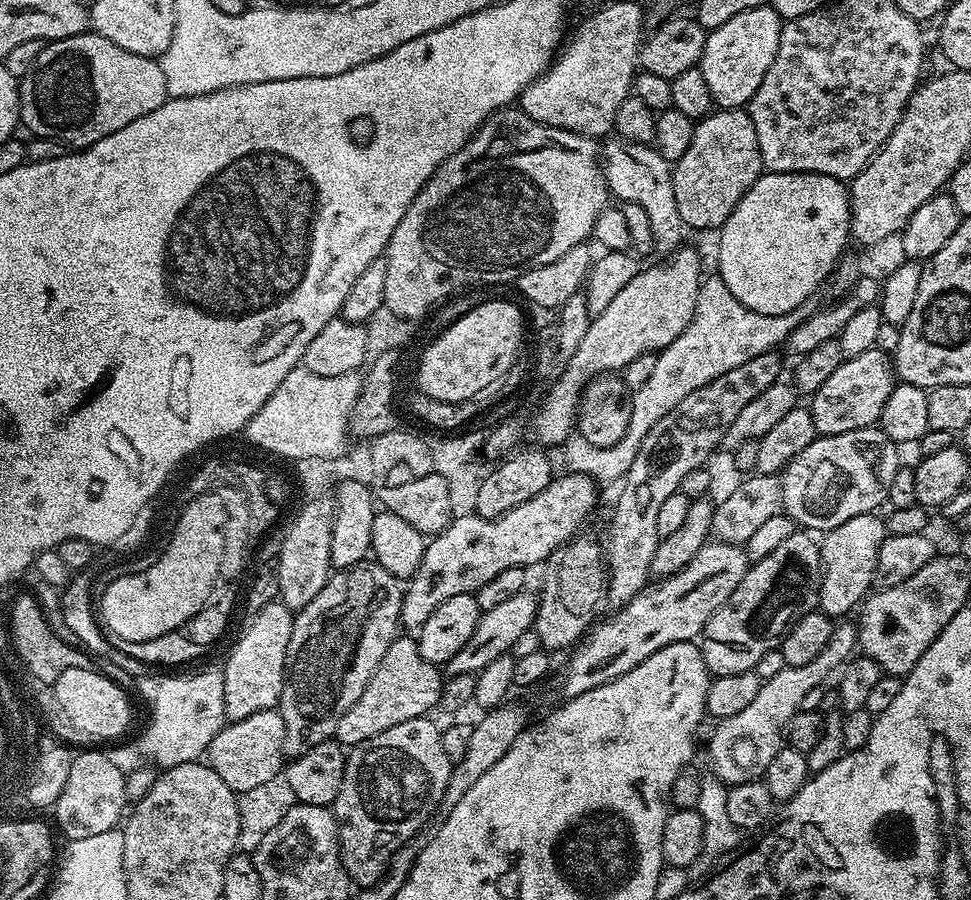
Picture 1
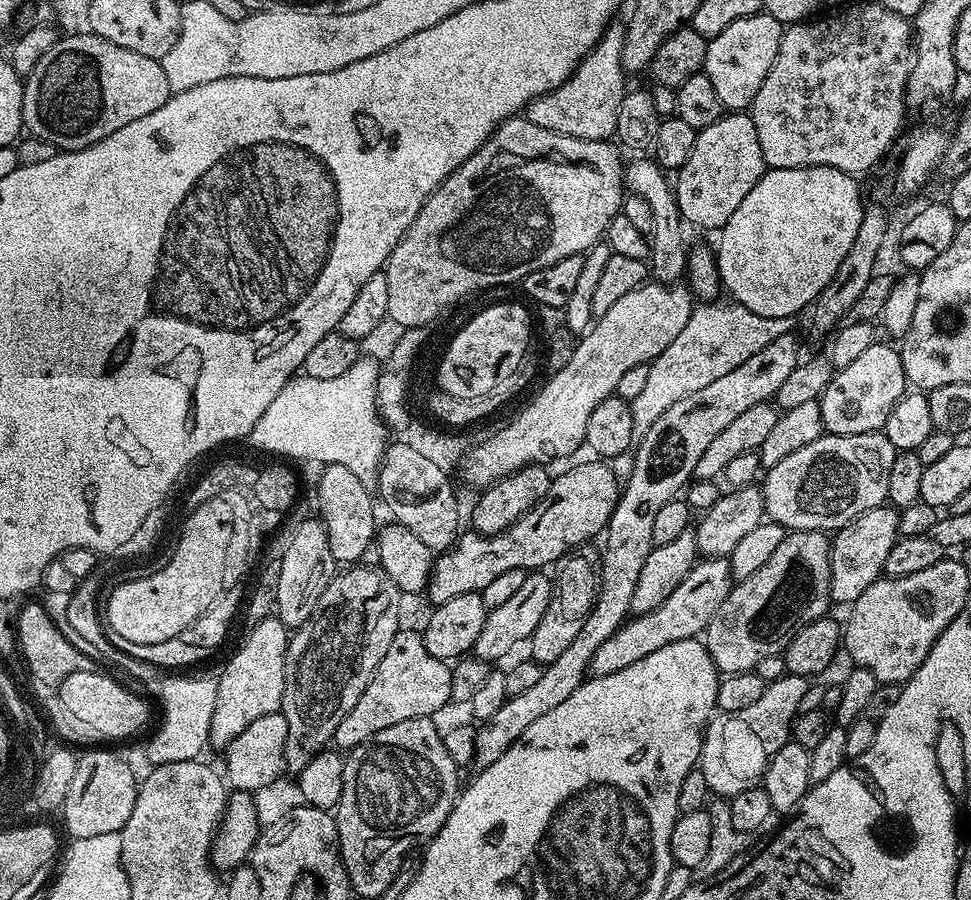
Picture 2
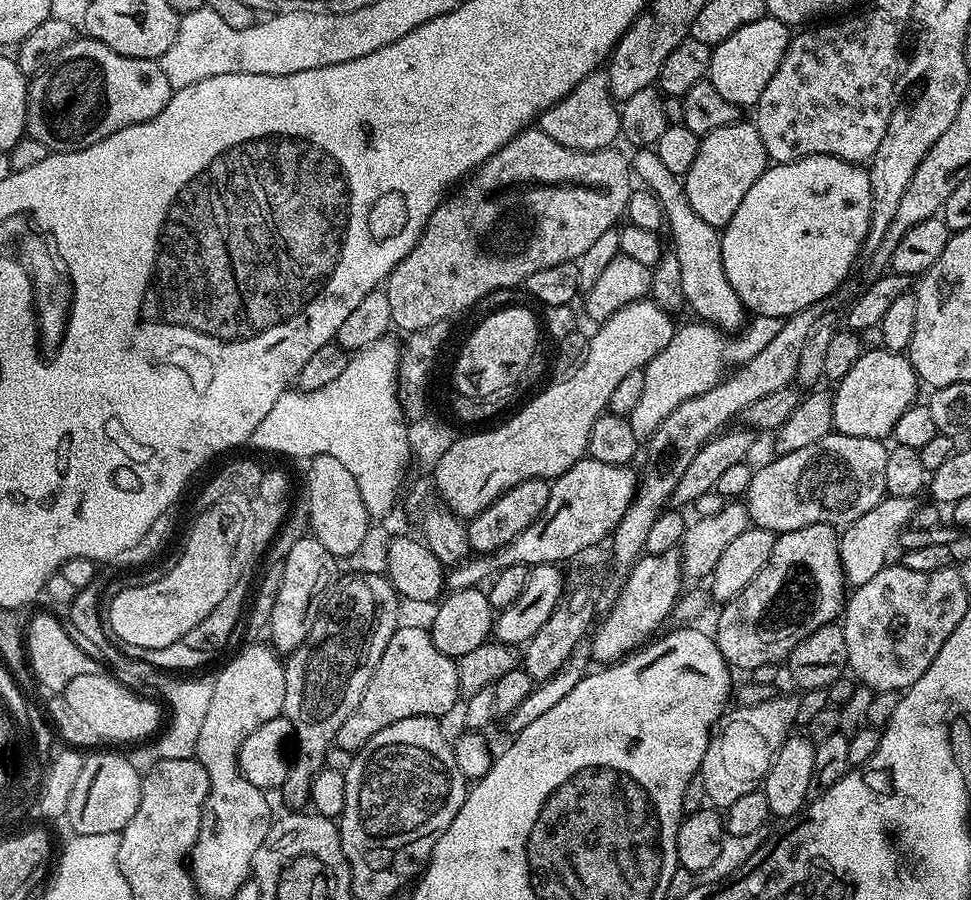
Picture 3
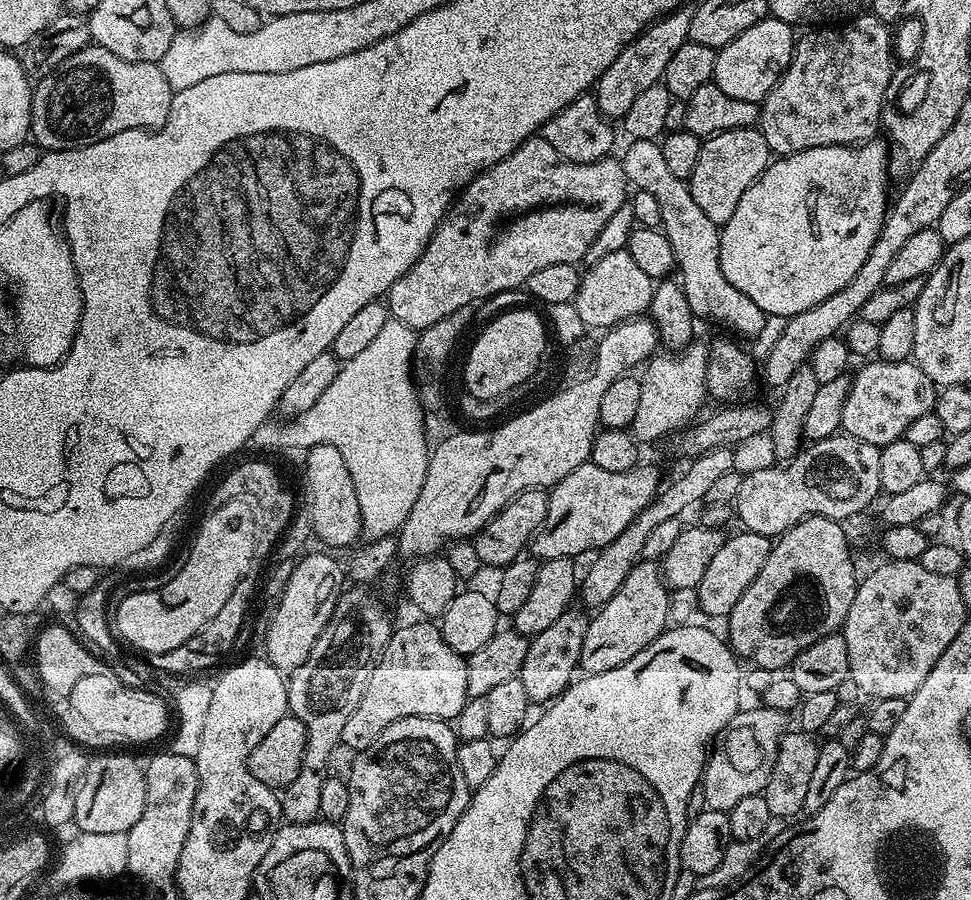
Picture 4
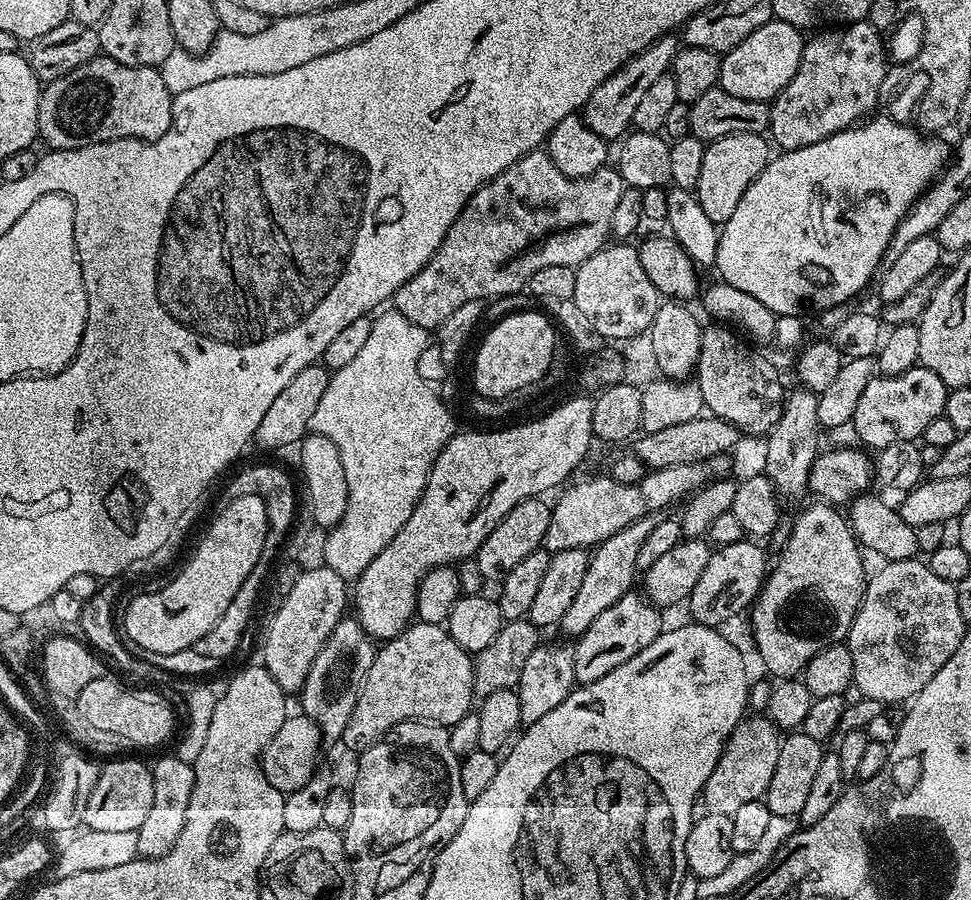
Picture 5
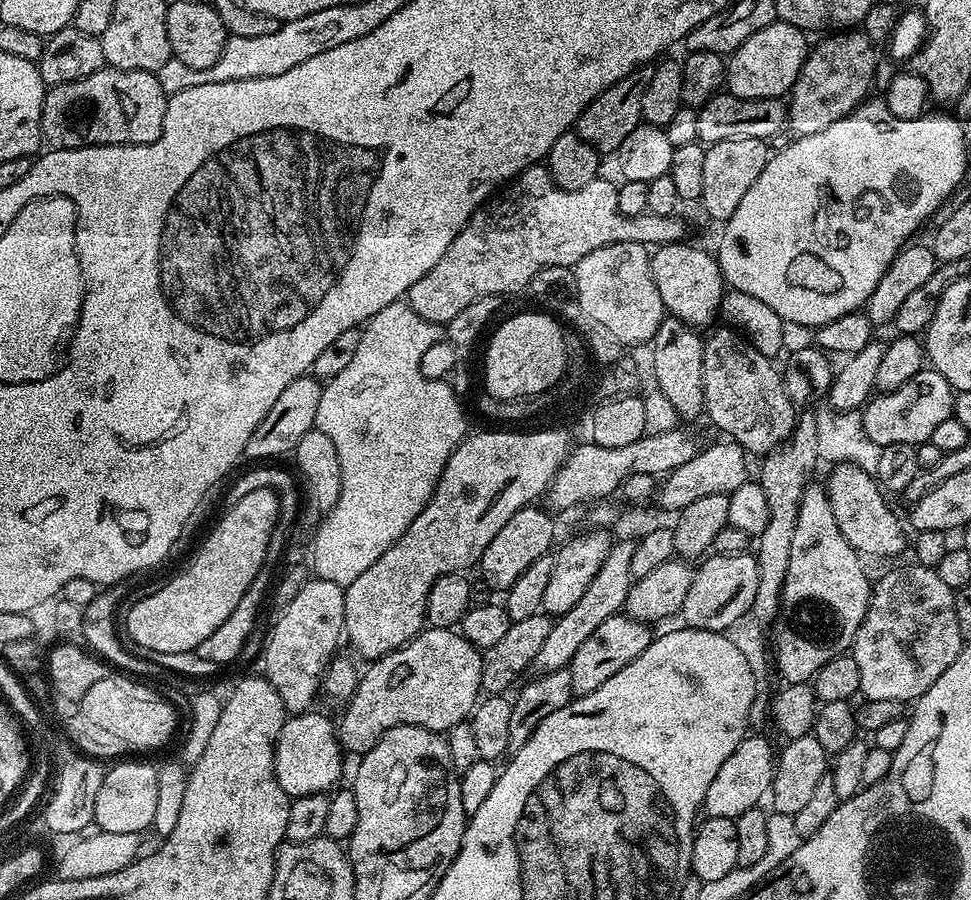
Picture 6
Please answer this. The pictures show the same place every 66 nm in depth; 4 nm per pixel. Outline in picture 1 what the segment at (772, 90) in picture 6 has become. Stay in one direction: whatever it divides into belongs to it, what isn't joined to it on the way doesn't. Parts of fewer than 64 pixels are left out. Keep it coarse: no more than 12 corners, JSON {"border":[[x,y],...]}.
{"border":[[782,17],[711,29],[698,65],[720,108],[744,108],[778,54]]}

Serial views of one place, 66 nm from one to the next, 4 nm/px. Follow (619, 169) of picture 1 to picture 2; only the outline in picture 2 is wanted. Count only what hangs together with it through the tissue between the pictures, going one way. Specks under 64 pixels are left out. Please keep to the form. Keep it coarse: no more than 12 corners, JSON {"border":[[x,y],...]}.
{"border":[[652,158],[624,169],[627,191],[646,198],[654,230],[651,279],[679,284],[690,244],[673,181]]}

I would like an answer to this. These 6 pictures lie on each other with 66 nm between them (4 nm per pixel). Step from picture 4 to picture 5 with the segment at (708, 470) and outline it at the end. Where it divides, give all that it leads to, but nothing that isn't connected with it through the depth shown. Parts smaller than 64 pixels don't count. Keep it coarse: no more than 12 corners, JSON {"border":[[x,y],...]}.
{"border":[[646,514],[589,555],[559,631],[580,637],[633,591],[638,549],[658,526]]}

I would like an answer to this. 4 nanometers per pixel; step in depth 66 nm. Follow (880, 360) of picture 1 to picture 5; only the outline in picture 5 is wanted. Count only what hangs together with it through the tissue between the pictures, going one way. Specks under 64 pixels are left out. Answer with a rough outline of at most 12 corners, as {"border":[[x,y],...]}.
{"border":[[923,366],[866,382],[851,424],[868,450],[919,441],[949,391]]}

